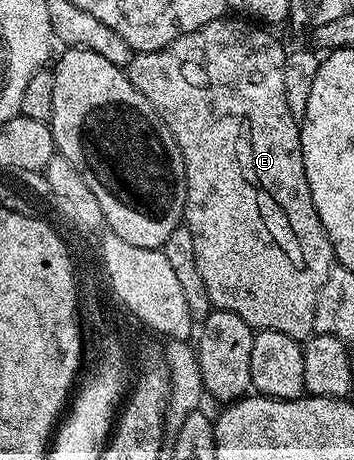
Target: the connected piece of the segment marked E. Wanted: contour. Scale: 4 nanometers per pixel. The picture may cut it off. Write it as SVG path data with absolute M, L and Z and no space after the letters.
M224 17L209 21L209 25L201 25L193 33L185 33L177 37L169 46L156 51L140 51L127 64L125 70L129 81L146 97L149 105L158 113L163 124L173 133L177 145L181 149L181 157L185 161L185 209L183 223L193 237L193 250L197 256L197 270L201 273L201 281L205 281L205 290L209 293L212 308L237 313L241 321L248 323L255 331L276 331L300 341L311 338L315 330L315 314L317 313L317 297L321 293L321 285L329 277L335 263L335 254L331 248L329 237L321 225L321 217L317 217L317 209L313 205L313 197L309 193L309 181L305 177L305 161L301 153L299 140L300 120L289 113L289 101L285 101L285 61L288 52L270 35L266 26L243 17Z

